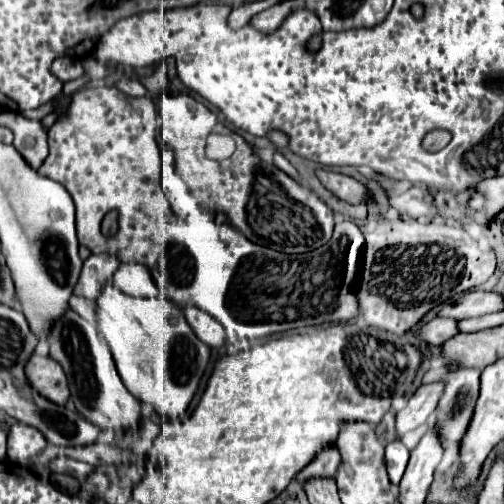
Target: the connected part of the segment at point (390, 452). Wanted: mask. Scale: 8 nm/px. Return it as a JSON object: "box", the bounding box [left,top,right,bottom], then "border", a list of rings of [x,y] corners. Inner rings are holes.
{"box":[385,440,409,484],"border":[[[395,440],[395,442],[387,444],[385,462],[387,462],[387,472],[389,472],[389,478],[391,478],[393,484],[399,484],[399,480],[401,480],[401,476],[405,472],[407,460],[409,460],[409,450],[405,448],[403,442]]]}

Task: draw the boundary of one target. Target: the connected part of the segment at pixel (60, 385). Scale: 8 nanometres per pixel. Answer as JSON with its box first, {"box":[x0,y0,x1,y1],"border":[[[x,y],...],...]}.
{"box":[27,354,69,404],"border":[[[33,354],[27,362],[29,382],[31,386],[41,392],[41,396],[49,398],[51,402],[65,404],[69,400],[69,384],[67,376],[61,370],[61,364],[49,356]]]}

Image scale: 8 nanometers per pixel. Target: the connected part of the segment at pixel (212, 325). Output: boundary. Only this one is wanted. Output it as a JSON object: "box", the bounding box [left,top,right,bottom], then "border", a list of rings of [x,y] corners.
{"box":[183,306,227,348],"border":[[[185,306],[183,314],[201,342],[205,342],[207,346],[213,346],[213,348],[219,348],[225,344],[225,338],[227,338],[225,330],[215,318],[211,318],[209,314],[205,314],[193,306]]]}

